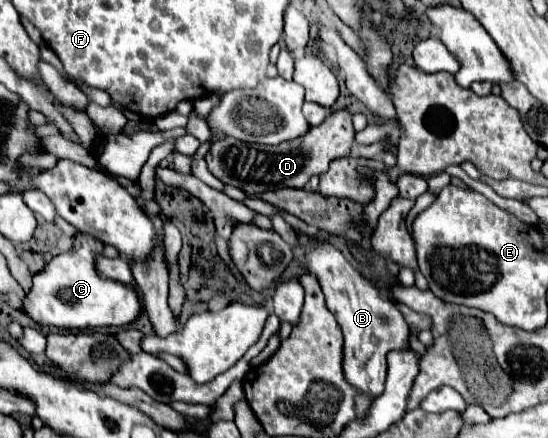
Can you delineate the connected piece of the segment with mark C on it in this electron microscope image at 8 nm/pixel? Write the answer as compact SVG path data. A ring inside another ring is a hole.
M79 233L69 253L51 259L39 273L33 275L33 285L25 293L21 311L29 315L37 325L79 325L59 329L95 329L95 327L121 327L131 323L139 315L139 297L131 285L103 279L95 271L93 255L101 253L103 245L93 237Z

